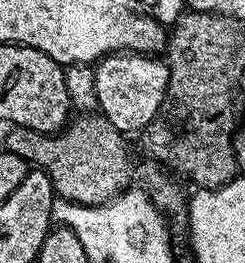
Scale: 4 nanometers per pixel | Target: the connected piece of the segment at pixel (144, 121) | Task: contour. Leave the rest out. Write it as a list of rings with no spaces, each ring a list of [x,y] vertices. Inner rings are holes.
[[[112,53],[94,64],[99,111],[124,133],[146,132],[159,115],[169,85],[169,69],[162,58],[142,53]]]

